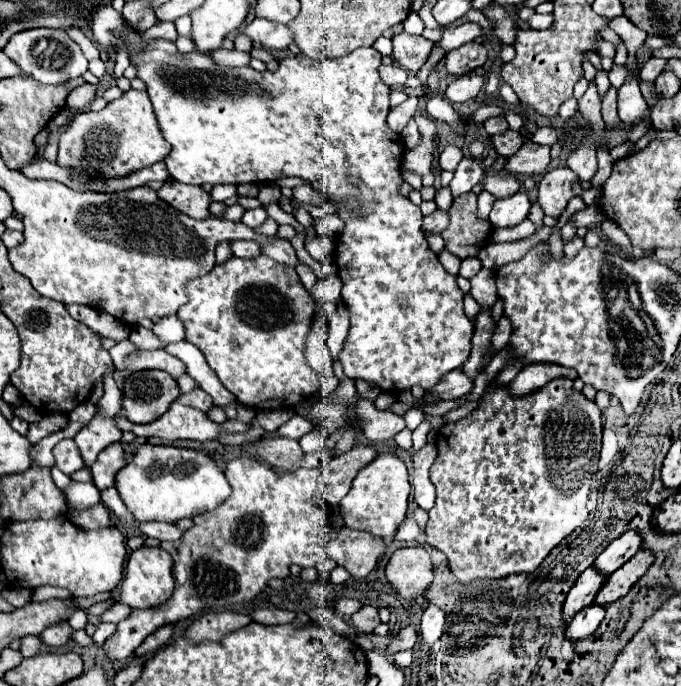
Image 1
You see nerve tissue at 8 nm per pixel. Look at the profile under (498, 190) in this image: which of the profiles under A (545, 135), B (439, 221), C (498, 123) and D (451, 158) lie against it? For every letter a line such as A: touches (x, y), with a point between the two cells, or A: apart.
A: apart
B: apart
C: apart
D: apart

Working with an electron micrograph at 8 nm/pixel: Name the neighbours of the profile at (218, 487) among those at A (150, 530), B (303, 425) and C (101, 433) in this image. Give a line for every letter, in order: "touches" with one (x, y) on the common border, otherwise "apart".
A: touches (157, 521)
B: apart
C: apart

